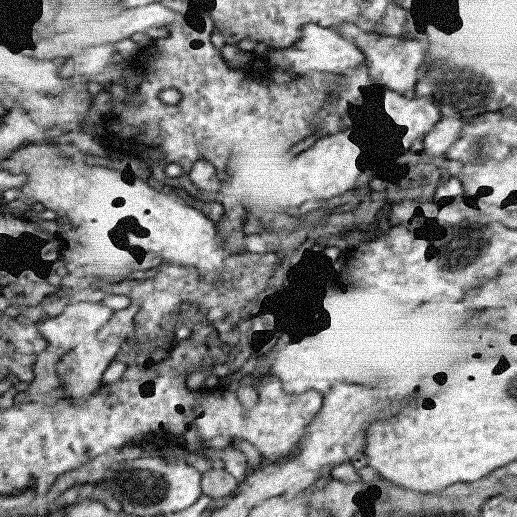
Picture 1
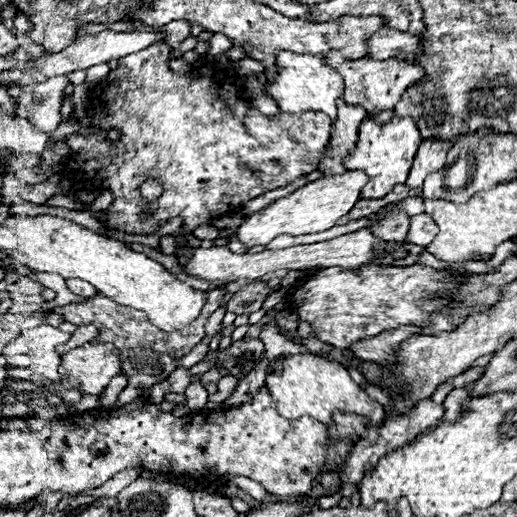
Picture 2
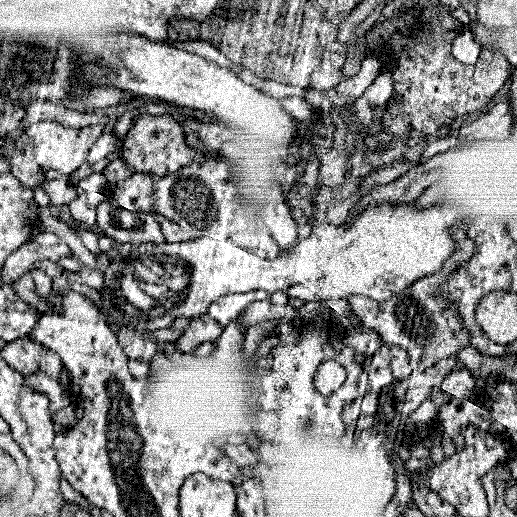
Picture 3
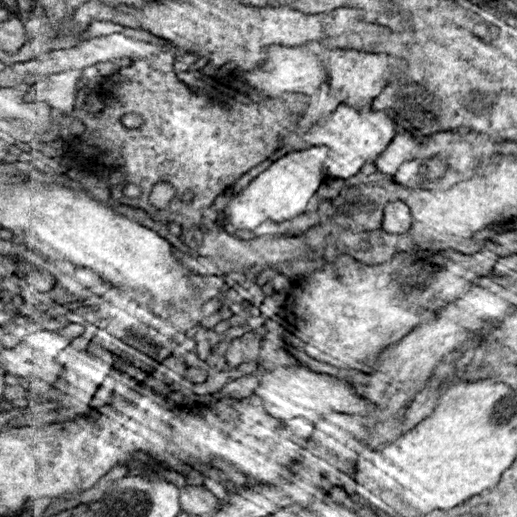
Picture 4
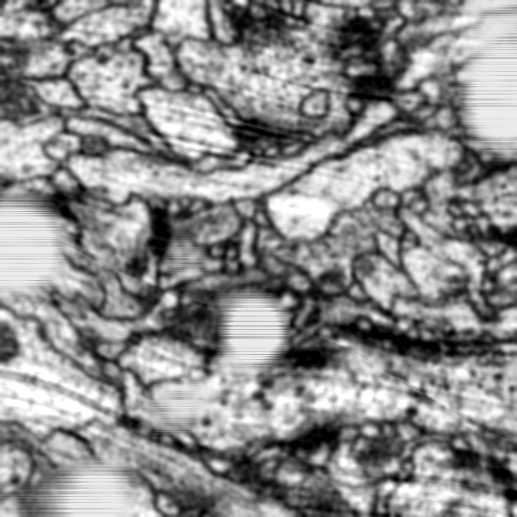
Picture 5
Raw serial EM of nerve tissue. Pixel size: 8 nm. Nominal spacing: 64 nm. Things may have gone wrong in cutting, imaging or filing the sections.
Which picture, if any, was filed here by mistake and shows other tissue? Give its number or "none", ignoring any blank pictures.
3

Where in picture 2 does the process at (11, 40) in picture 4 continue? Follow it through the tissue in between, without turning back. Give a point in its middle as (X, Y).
(0, 41)

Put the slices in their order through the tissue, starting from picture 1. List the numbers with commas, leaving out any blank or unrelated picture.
1, 4, 2, 5

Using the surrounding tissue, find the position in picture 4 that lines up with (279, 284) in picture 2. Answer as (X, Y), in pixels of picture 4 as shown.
(275, 289)

